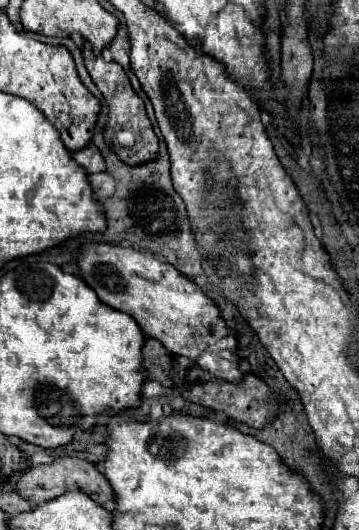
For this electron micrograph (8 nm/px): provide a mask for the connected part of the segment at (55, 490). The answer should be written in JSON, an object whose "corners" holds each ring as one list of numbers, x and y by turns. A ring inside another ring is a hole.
{"corners":[[62,456,56,458,52,464,38,464,38,466,30,466,28,470,24,470,20,474,20,478,16,480,16,492,26,498,32,504,42,504,50,498,56,498,68,490,80,490,86,496,90,496,94,502,98,502,100,506,104,506,106,510,112,508,112,490,110,484,106,482,106,478,98,472,98,468,86,460,80,458,70,458,70,456]]}

